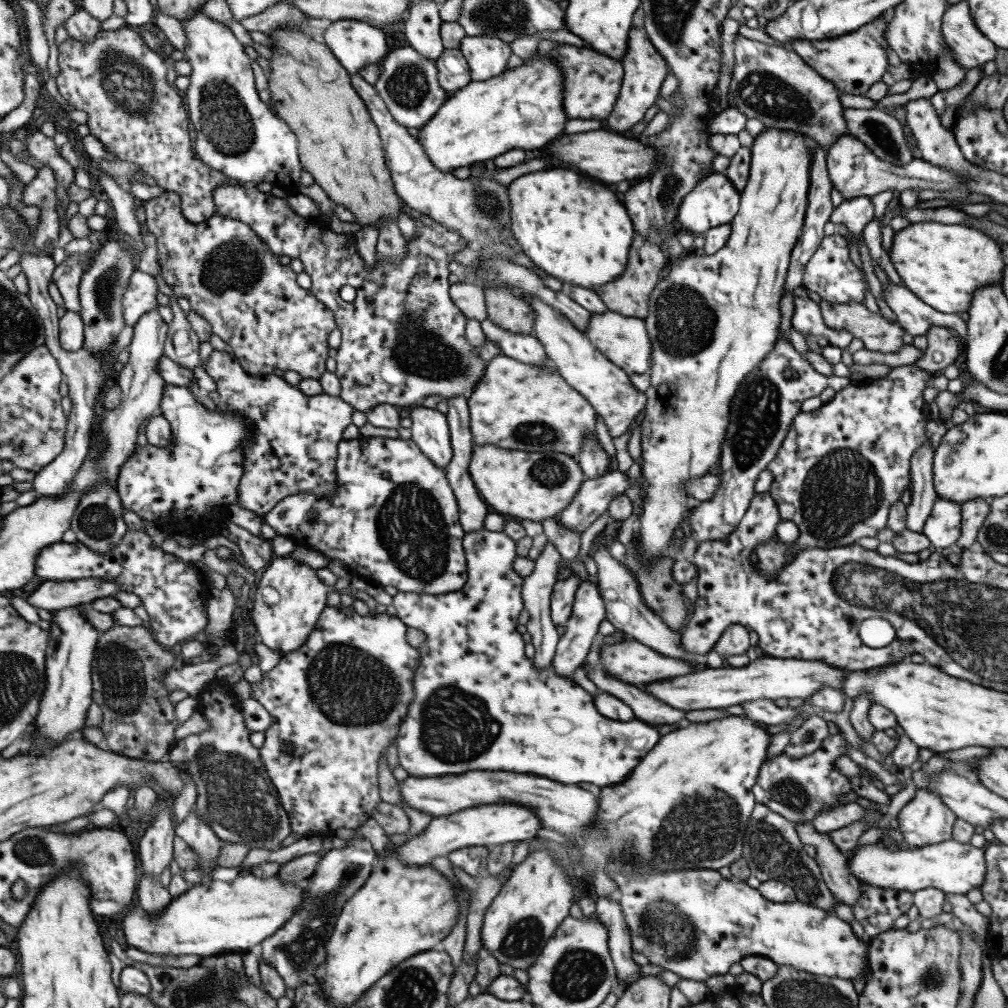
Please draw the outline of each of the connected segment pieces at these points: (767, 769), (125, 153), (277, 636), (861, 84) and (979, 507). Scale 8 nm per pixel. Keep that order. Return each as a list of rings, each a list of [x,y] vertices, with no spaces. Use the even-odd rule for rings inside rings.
[[[840,733],[831,734],[822,741],[821,746],[810,756],[791,758],[784,754],[765,760],[760,768],[756,784],[752,787],[757,803],[764,804],[774,812],[781,814],[791,823],[812,822],[820,812],[838,808],[842,802],[838,796],[852,792],[850,779],[834,767],[834,762],[848,754],[846,739]]]
[[[120,27],[115,31],[101,29],[90,42],[69,37],[58,50],[60,71],[56,76],[57,88],[70,105],[88,114],[89,134],[98,138],[106,152],[114,154],[117,160],[136,164],[153,177],[160,189],[176,192],[181,199],[182,215],[191,224],[199,224],[217,215],[213,193],[218,186],[238,184],[254,187],[253,183],[237,183],[235,179],[228,179],[195,157],[191,122],[183,93],[168,83],[164,59],[152,51],[135,30],[129,27]]]
[[[274,557],[257,576],[253,587],[252,613],[253,627],[262,637],[262,643],[280,655],[297,651],[311,635],[324,608],[326,608],[326,596],[334,592],[333,586],[326,585],[316,574],[316,570],[296,561],[294,558]],[[274,588],[280,598],[272,604],[264,600],[264,590]]]
[[[890,9],[886,12],[885,18],[879,15],[857,31],[828,40],[792,40],[789,48],[799,54],[820,76],[830,80],[841,94],[864,95],[870,86],[880,82],[887,72],[887,48],[890,48],[890,44],[886,42],[886,27],[892,17],[894,10]]]
[[[974,498],[961,504],[962,531],[954,548],[962,553],[977,540],[977,534],[990,512],[990,499]]]

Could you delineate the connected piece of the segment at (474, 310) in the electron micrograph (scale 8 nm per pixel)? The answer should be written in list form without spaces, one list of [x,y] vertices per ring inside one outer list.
[[[458,282],[450,286],[449,295],[466,318],[480,322],[487,318],[484,288]]]

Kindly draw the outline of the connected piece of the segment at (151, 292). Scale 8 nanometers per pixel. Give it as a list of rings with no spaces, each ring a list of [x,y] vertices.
[[[137,271],[130,278],[130,285],[124,292],[122,305],[124,305],[124,320],[133,327],[141,316],[150,310],[157,310],[158,282],[152,274]]]

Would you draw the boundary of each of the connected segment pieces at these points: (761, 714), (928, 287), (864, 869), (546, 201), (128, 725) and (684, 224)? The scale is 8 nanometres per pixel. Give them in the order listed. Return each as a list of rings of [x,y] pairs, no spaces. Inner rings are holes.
[[[769,699],[750,700],[741,704],[746,716],[756,723],[765,725],[776,725],[782,722],[792,722],[802,711],[792,707],[778,707],[774,701]]]
[[[914,222],[894,235],[889,257],[904,287],[944,314],[968,312],[974,291],[1001,284],[1007,260],[992,237],[960,224]]]
[[[956,839],[915,847],[914,850],[896,849],[896,851],[888,851],[880,842],[866,844],[860,846],[847,862],[848,870],[862,884],[897,892],[907,891],[912,894],[933,888],[945,894],[966,895],[975,886],[986,884],[989,870],[984,850],[972,846],[969,842],[963,843]]]
[[[570,170],[526,174],[507,188],[514,238],[549,276],[594,290],[622,275],[636,232],[615,191],[600,184],[586,186],[582,176]]]
[[[117,625],[114,629],[101,632],[92,664],[93,694],[91,696],[93,703],[98,704],[102,710],[103,721],[100,726],[107,749],[130,759],[161,761],[167,758],[172,748],[178,720],[175,716],[175,706],[168,700],[170,693],[165,690],[162,680],[165,678],[167,668],[172,668],[174,660],[170,651],[163,650],[163,647],[155,642],[147,625],[140,627]]]
[[[713,172],[701,180],[681,201],[675,217],[678,231],[702,235],[711,228],[732,223],[734,216],[739,212],[740,198],[740,192],[734,189],[724,174]]]

